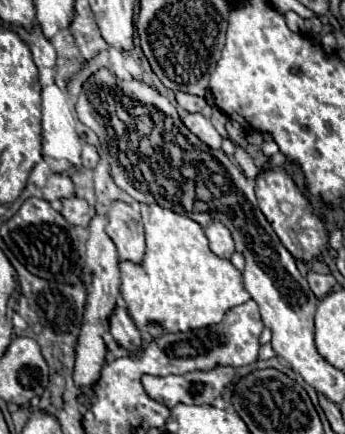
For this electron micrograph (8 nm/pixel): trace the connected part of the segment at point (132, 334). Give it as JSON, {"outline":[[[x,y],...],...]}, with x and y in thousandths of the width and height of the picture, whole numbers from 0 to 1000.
{"outline":[[[339,710],[333,724],[322,728],[322,774],[339,783],[345,797],[357,797],[374,811],[403,811],[409,806],[409,770],[397,751],[380,742],[374,724],[362,710]]]}

